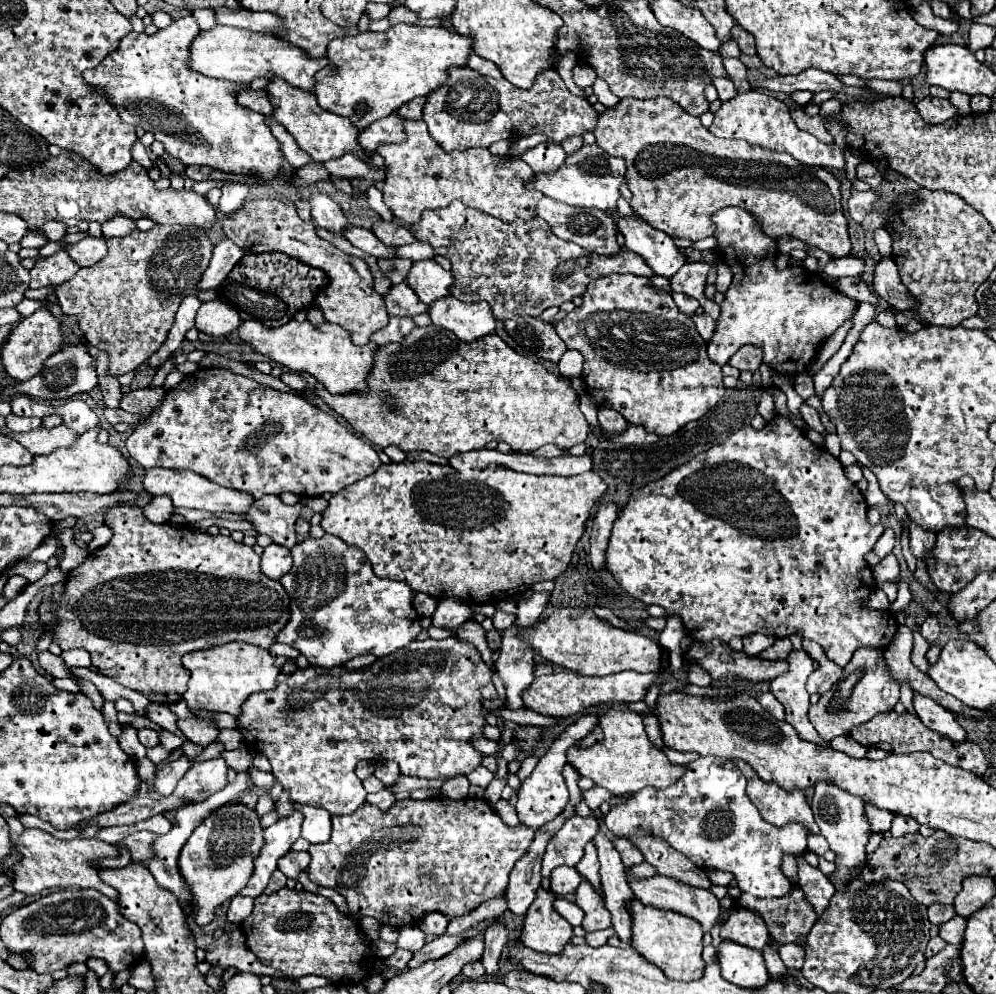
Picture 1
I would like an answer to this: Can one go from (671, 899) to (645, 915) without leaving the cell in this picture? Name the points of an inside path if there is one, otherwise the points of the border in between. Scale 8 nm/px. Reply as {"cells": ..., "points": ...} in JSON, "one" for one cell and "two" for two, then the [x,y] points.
{"cells":"two","points":[[635,899],[646,906],[674,911],[686,915],[688,918],[693,918],[696,922],[700,923],[703,933]]}

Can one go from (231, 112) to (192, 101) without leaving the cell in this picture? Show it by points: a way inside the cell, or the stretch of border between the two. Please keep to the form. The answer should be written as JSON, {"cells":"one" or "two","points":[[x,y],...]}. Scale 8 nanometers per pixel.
{"cells":"one","points":[[212,115]]}

